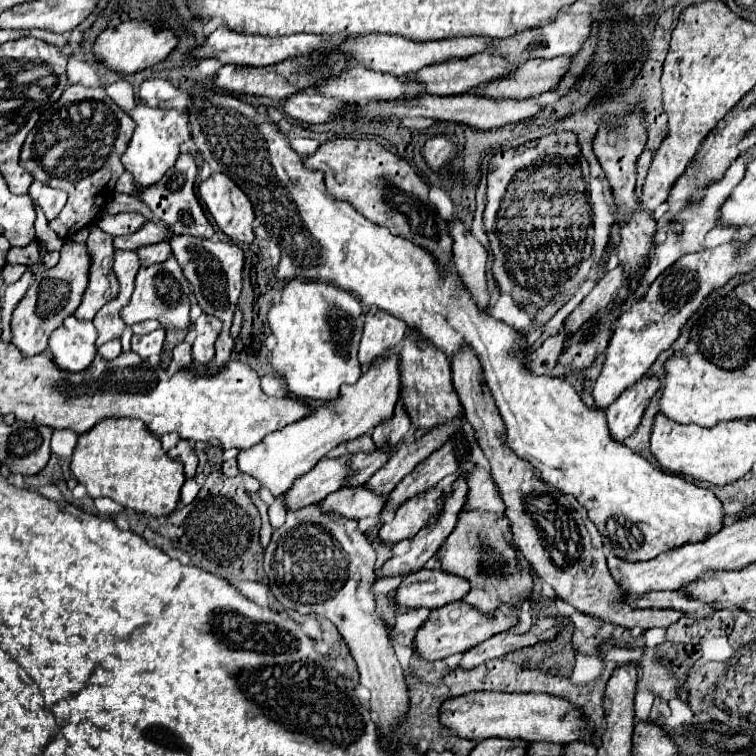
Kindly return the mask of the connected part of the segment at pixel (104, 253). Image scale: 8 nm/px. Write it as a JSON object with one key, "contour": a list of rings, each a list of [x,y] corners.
{"contour":[[[91,227],[91,235],[87,239],[91,265],[89,265],[89,285],[83,295],[81,305],[75,311],[75,317],[81,321],[91,321],[95,313],[117,295],[117,279],[111,271],[113,263],[113,235],[107,235],[99,227]]]}

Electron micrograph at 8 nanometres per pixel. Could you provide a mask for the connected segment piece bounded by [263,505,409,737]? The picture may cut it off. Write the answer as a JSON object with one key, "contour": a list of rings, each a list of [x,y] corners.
{"contour":[[[315,505],[287,513],[285,525],[273,531],[263,563],[269,589],[285,609],[295,609],[303,615],[317,613],[337,625],[359,667],[361,685],[371,691],[371,711],[381,717],[381,735],[391,737],[401,725],[401,717],[409,713],[409,687],[393,653],[385,623],[375,613],[371,591],[375,581],[373,567],[375,551],[359,531],[357,521],[323,513]]]}

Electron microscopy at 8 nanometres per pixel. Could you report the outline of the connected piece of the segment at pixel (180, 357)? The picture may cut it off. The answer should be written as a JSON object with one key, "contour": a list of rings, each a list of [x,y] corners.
{"contour":[[[187,341],[179,343],[179,345],[171,351],[171,355],[173,355],[173,363],[175,363],[179,369],[189,369],[191,363],[193,363],[193,357],[191,357],[191,345],[189,345]]]}

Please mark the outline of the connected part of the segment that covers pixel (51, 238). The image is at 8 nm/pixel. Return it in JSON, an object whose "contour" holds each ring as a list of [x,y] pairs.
{"contour":[[[35,203],[35,211],[37,211],[37,219],[35,221],[36,239],[40,245],[46,248],[47,251],[59,251],[63,246],[61,239],[48,225],[41,207]]]}

